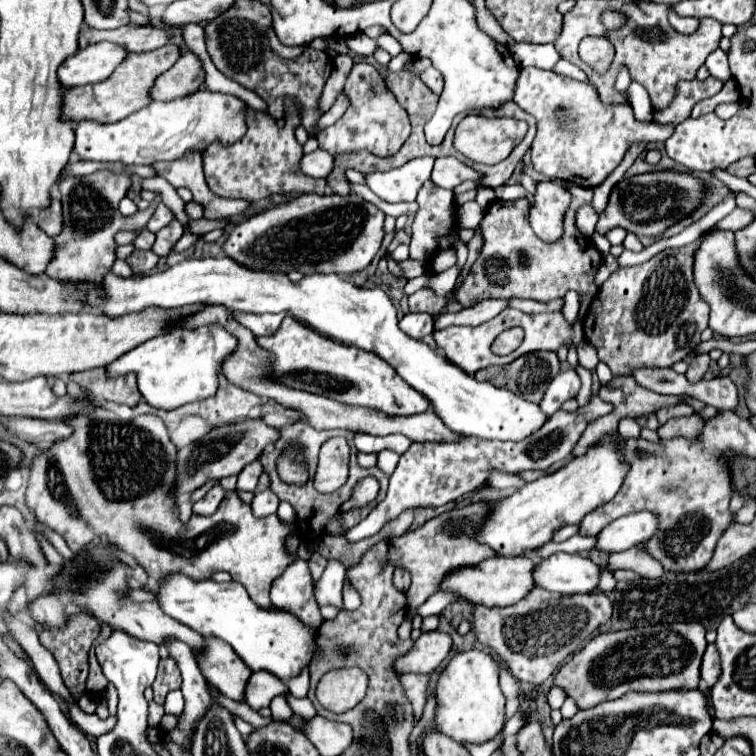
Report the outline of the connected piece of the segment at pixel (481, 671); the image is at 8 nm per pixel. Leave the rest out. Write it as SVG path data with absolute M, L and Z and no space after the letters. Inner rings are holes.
M478 649L456 653L454 659L442 671L436 685L438 707L434 729L452 737L458 743L464 741L484 743L494 739L496 733L504 727L504 703L506 703L498 685L498 677L500 665L490 653Z

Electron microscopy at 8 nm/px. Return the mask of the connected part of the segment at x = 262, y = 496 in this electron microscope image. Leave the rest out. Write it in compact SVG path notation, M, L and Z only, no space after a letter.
M270 489L254 493L252 511L256 517L266 517L270 513L276 513L276 509L278 509L278 497Z

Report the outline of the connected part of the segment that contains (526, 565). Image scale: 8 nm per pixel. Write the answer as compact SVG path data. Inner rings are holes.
M490 557L472 567L460 567L450 571L438 589L450 591L458 595L458 601L466 601L470 605L486 605L486 607L506 607L518 603L530 589L534 589L532 579L534 563L528 557Z

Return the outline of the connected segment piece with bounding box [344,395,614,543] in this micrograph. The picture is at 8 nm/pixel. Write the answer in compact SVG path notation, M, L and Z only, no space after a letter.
M592 397L592 401L584 407L584 409L578 409L576 413L566 413L566 411L558 411L554 413L544 425L542 429L534 431L530 437L522 439L522 441L478 441L478 437L460 437L458 441L450 441L450 443L412 443L410 449L400 457L400 463L396 467L396 471L392 473L390 477L390 487L386 491L386 497L384 501L380 501L370 513L366 519L362 519L356 527L350 529L350 533L346 533L344 537L354 543L354 541L360 541L360 539L366 539L366 537L372 537L376 535L388 521L396 519L402 511L406 509L428 509L428 507L442 507L446 503L454 503L458 497L466 495L466 493L472 493L476 491L480 485L484 485L490 477L490 471L492 469L500 469L500 471L508 471L512 475L520 473L520 471L532 471L532 469L548 469L550 465L558 463L558 461L564 461L564 459L570 459L570 453L576 445L576 441L580 439L582 431L586 429L586 423L590 423L592 419L596 417L602 417L602 415L608 415L612 411L614 405L602 401L600 397Z

